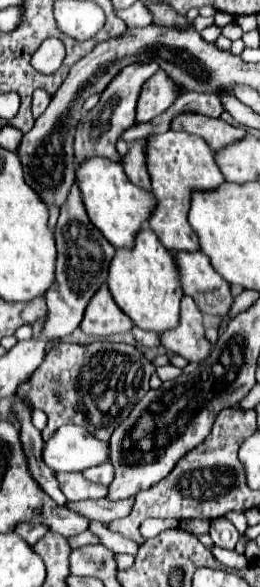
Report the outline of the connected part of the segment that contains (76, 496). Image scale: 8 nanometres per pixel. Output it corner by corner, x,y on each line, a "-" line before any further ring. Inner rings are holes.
57,473
59,487
69,501
101,499
107,495
107,487
85,479
81,473

